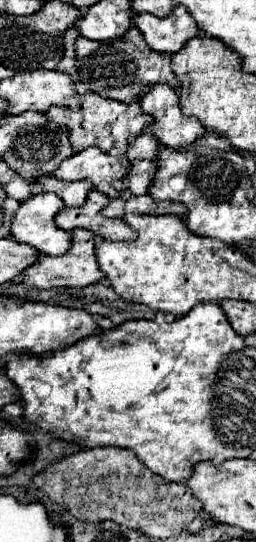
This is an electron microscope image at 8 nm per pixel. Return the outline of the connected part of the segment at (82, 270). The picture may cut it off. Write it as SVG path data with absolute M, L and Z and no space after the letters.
M75 229L71 231L73 245L63 257L39 257L39 263L29 267L21 277L25 285L37 287L37 289L51 289L51 287L87 287L93 283L99 283L105 275L97 263L95 257L95 235L87 229Z

